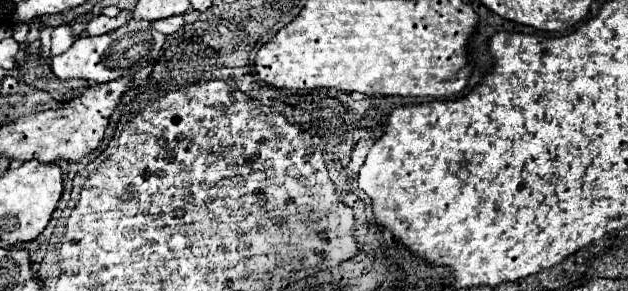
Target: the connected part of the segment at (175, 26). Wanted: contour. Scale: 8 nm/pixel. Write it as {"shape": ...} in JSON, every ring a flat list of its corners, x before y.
{"shape":[[173,16,173,18,167,18,167,20,157,20,153,22,153,30,159,30,163,34,175,34,177,30,181,30,185,24,183,16]]}

